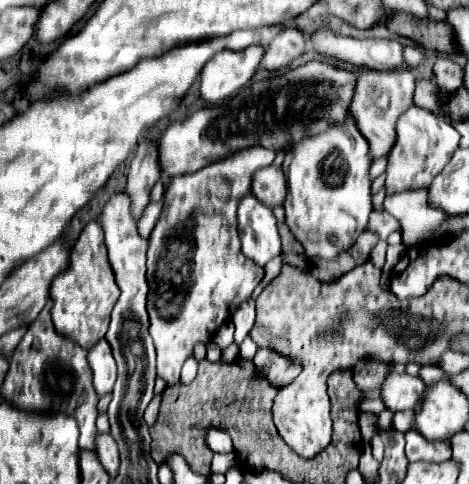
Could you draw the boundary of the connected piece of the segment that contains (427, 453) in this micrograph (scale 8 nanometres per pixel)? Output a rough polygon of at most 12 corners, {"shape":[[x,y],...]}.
{"shape":[[414,429],[406,433],[406,457],[446,461],[450,441],[428,441]]}

